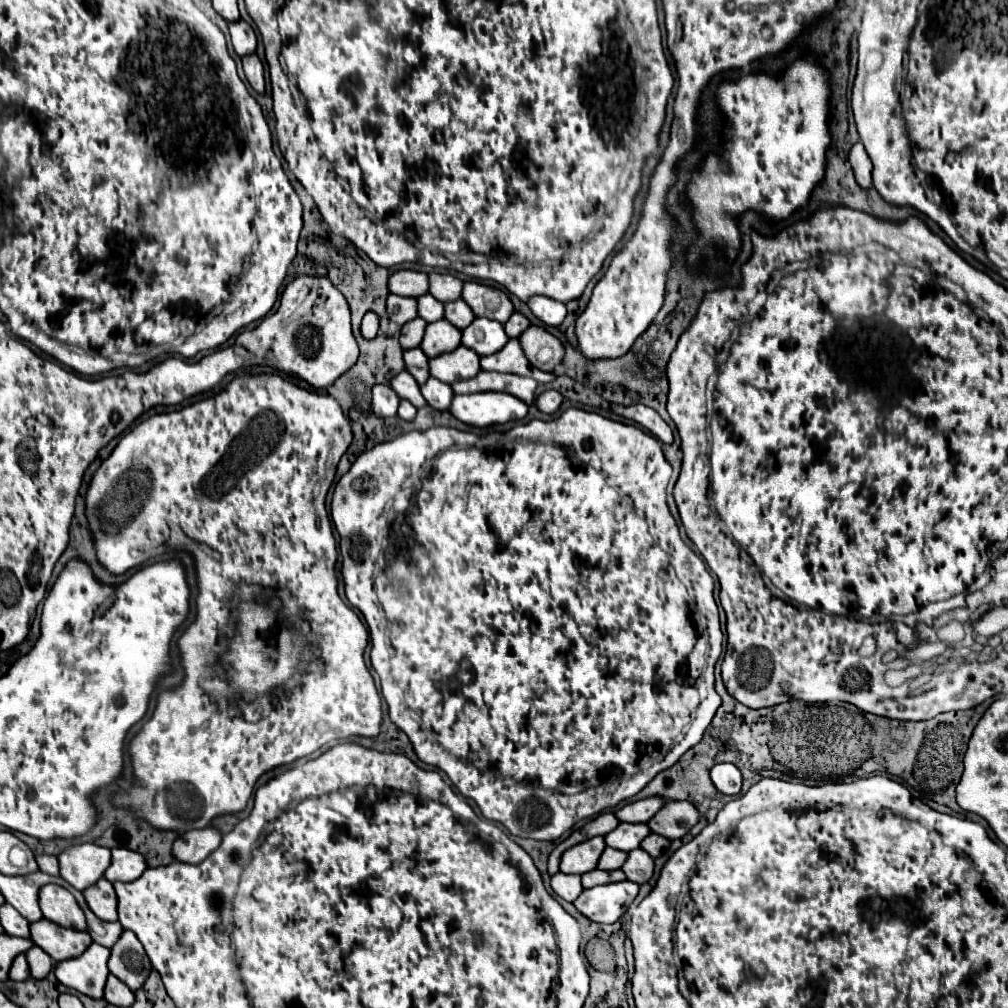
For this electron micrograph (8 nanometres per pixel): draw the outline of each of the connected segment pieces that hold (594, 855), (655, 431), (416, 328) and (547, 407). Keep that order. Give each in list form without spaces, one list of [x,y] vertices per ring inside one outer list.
[[[589,838],[581,844],[575,844],[573,848],[563,852],[559,870],[565,874],[579,874],[579,876],[591,872],[597,866],[603,848],[605,848],[603,838]]]
[[[613,404],[611,410],[621,414],[621,416],[625,416],[625,418],[629,418],[629,420],[635,420],[645,430],[649,430],[659,442],[673,444],[673,432],[671,432],[671,428],[667,426],[667,422],[663,422],[663,418],[653,408],[647,408],[643,404],[633,404],[633,406],[627,406],[627,408]]]
[[[413,318],[413,320],[409,320],[407,324],[403,324],[403,326],[401,326],[401,336],[399,336],[401,348],[403,348],[403,350],[417,348],[417,346],[421,344],[425,326],[427,326],[427,322],[425,322],[425,320],[419,320],[419,318]]]
[[[545,390],[543,394],[537,396],[535,406],[537,406],[541,412],[545,412],[545,414],[553,414],[553,412],[561,406],[561,402],[563,402],[563,396],[561,396],[559,392],[555,392],[555,390]]]

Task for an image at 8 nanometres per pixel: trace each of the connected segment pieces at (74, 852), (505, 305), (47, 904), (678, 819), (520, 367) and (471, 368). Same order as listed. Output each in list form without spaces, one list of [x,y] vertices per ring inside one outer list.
[[[77,844],[77,846],[69,846],[65,848],[59,856],[59,876],[69,882],[73,888],[83,890],[91,884],[95,884],[99,878],[103,878],[103,872],[107,870],[107,866],[111,864],[111,852],[97,846],[97,844]]]
[[[465,282],[461,298],[467,302],[467,306],[473,310],[475,316],[485,316],[501,324],[507,322],[513,312],[513,304],[507,298],[507,294],[485,284]]]
[[[45,884],[39,890],[39,908],[45,920],[51,920],[63,928],[85,930],[85,916],[71,892],[57,884]]]
[[[667,802],[649,822],[649,830],[653,834],[665,836],[669,840],[683,838],[693,824],[697,824],[699,812],[695,812],[693,804],[687,802]]]
[[[509,340],[503,346],[503,350],[495,352],[491,356],[483,356],[481,368],[487,372],[511,372],[511,374],[519,374],[519,376],[531,376],[539,384],[547,384],[547,382],[555,380],[555,374],[531,368],[529,360],[523,356],[519,340]]]
[[[459,346],[453,352],[439,354],[429,360],[429,374],[445,384],[453,384],[457,378],[467,380],[479,370],[479,356],[465,346]]]

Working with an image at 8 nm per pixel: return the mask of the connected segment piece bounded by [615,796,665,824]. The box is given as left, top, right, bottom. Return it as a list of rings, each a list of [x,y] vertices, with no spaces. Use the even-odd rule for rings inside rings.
[[[645,798],[645,800],[637,800],[631,804],[625,804],[623,808],[619,808],[615,812],[619,822],[629,822],[629,824],[639,824],[639,822],[647,822],[665,802],[659,798]]]

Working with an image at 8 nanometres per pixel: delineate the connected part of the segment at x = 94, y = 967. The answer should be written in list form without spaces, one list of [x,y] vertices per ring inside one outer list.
[[[89,944],[81,956],[57,962],[53,972],[63,986],[91,998],[101,998],[103,980],[107,980],[109,976],[107,970],[109,954],[111,954],[109,948],[103,948],[99,944]]]

